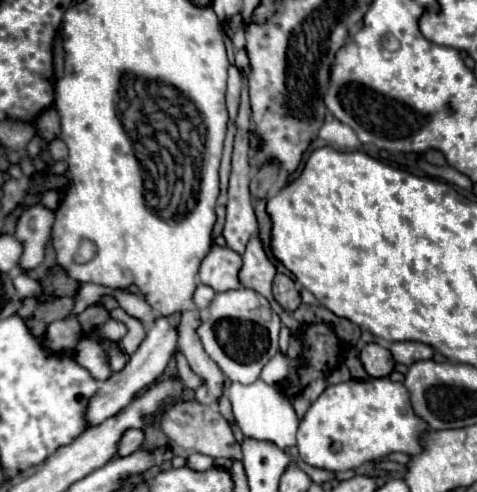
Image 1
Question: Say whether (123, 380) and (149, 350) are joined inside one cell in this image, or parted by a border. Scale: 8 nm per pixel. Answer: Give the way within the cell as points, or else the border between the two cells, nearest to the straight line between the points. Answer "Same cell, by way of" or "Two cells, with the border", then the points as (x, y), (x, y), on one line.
Same cell, by way of (144, 354)

